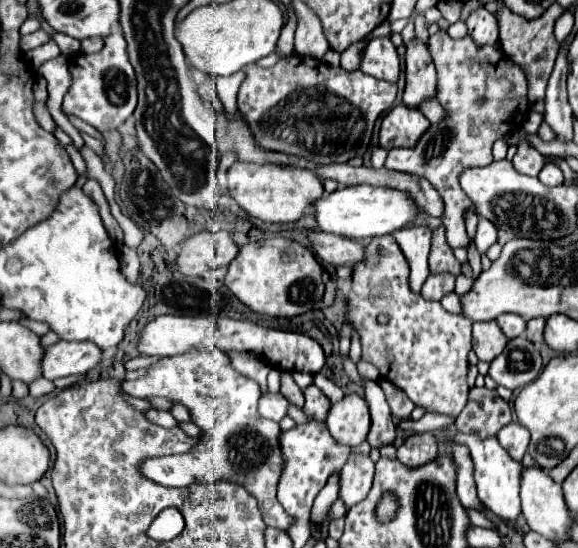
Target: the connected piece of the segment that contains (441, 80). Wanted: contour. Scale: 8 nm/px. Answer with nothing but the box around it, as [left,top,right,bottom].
[385,31,529,251]

